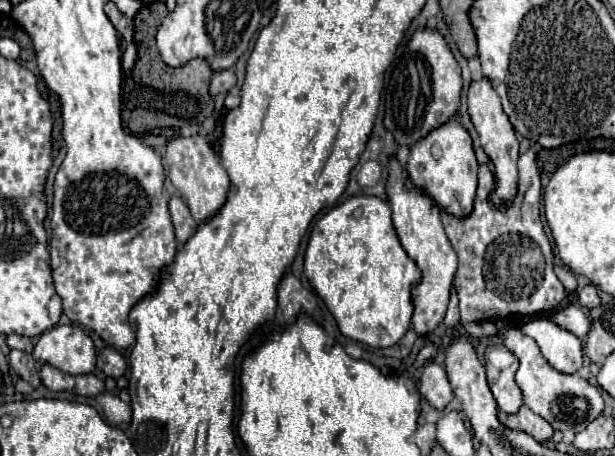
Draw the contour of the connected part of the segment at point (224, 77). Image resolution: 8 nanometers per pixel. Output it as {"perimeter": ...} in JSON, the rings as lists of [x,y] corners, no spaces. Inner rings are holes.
{"perimeter":[[[228,68],[228,70],[218,70],[212,78],[212,84],[210,84],[210,94],[216,96],[216,94],[226,94],[228,90],[232,90],[236,86],[236,72],[234,68]]]}

